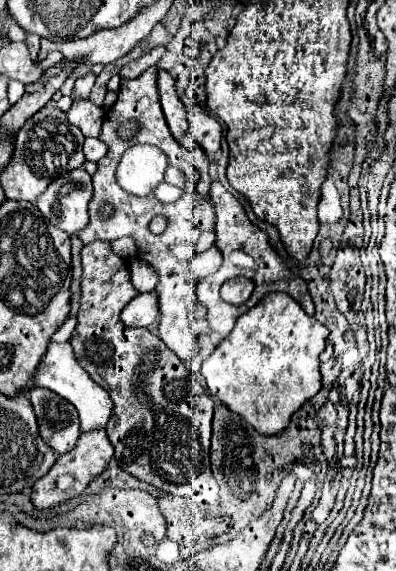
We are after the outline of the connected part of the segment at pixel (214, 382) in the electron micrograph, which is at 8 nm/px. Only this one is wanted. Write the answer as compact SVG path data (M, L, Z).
M273 291L267 293L255 307L245 311L233 331L215 347L209 359L203 361L201 375L207 381L207 387L213 397L221 399L231 411L241 415L247 423L251 423L263 435L277 435L289 425L291 415L315 393L321 389L321 373L319 373L319 355L325 349L329 329L321 325L315 317L307 315L303 307L287 293Z

